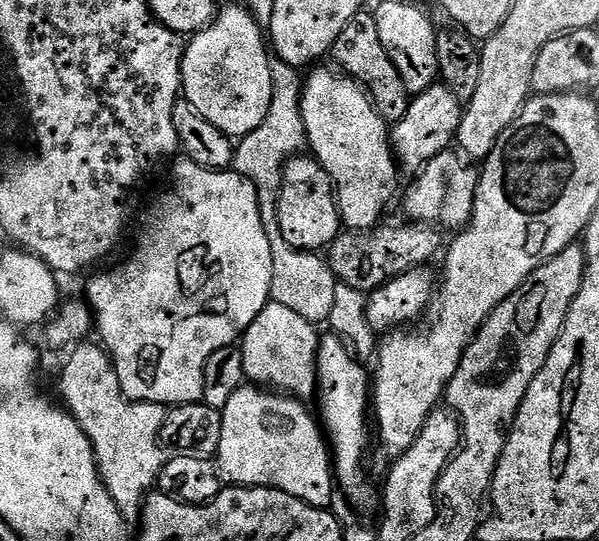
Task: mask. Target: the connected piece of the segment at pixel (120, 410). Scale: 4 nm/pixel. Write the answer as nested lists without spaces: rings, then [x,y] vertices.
[[[85,340],[71,347],[72,359],[60,374],[60,394],[68,413],[92,441],[100,478],[118,504],[122,516],[125,520],[136,520],[146,495],[157,485],[160,469],[166,461],[159,439],[166,410],[157,402],[128,401],[120,387],[112,357],[93,342]]]

